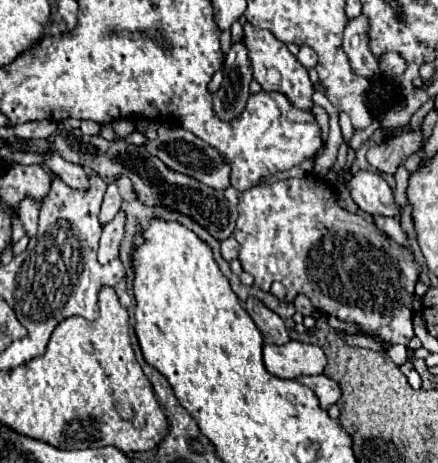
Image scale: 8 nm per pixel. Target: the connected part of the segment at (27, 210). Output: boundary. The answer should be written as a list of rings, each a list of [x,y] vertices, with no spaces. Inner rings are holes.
[[[24,199],[24,203],[20,203],[18,215],[22,217],[22,227],[24,227],[28,237],[36,235],[36,229],[38,229],[38,209],[40,209],[38,203],[32,201],[32,199]]]

